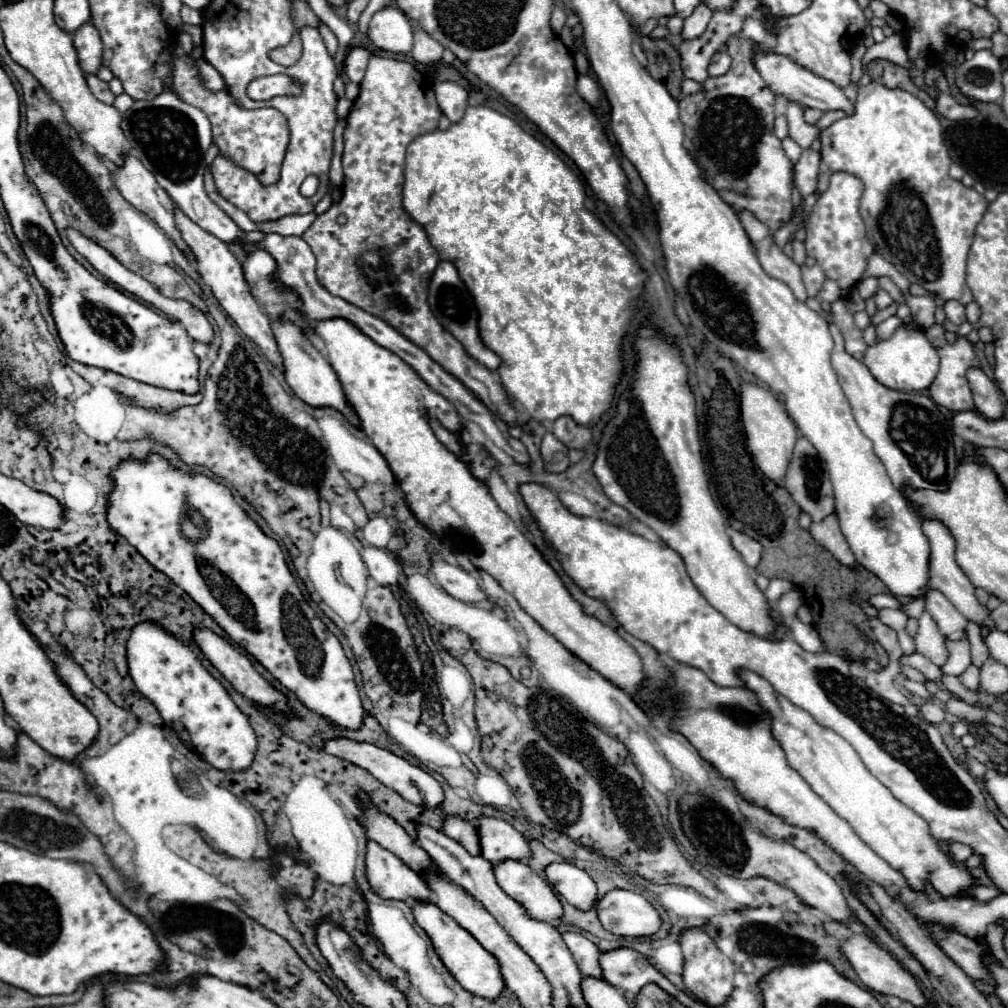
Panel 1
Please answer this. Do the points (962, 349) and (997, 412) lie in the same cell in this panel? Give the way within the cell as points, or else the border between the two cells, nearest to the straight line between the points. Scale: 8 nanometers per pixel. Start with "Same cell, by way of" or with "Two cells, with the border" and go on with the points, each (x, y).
Two cells, with the border (976, 411), (976, 405), (974, 404), (973, 394), (966, 374), (968, 373), (968, 370), (971, 370), (972, 368), (980, 368)

